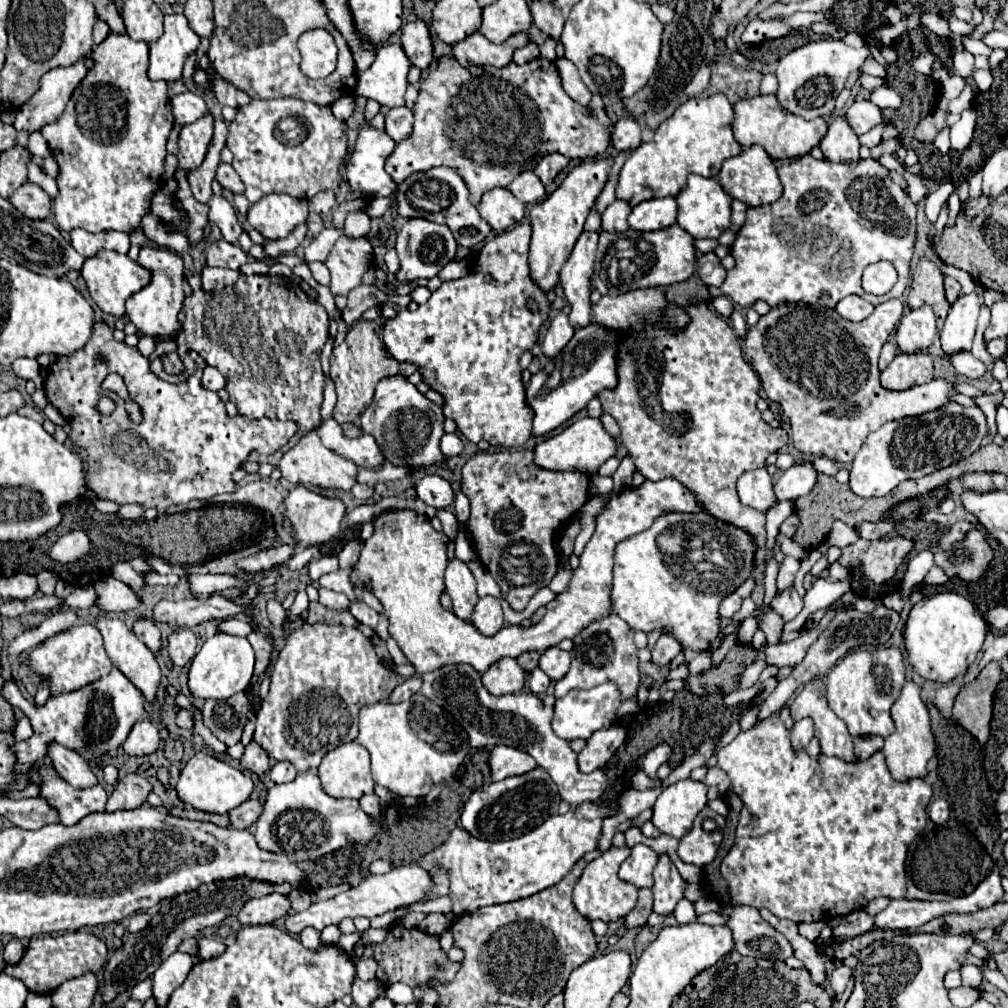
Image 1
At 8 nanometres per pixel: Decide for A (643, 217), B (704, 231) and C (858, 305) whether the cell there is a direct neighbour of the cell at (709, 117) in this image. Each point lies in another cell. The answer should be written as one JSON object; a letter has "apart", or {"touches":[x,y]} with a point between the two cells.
{"A":{"touches":[652,198]},"B":{"touches":[694,174]},"C":"apart"}

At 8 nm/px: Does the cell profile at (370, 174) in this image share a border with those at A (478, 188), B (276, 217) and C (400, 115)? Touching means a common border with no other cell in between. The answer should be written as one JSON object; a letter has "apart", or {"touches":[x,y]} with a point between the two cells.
{"A":{"touches":[386,170]},"B":"apart","C":{"touches":[390,136]}}

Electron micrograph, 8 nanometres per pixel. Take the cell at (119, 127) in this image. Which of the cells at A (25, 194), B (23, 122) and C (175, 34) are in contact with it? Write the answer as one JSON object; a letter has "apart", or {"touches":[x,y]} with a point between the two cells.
{"A":{"touches":[51,209]},"B":{"touches":[72,93]},"C":{"touches":[148,68]}}

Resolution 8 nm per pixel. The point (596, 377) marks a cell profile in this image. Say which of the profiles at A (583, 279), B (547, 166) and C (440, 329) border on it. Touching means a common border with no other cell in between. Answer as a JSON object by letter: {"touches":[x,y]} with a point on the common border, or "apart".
{"A":{"touches":[584,326]},"B":"apart","C":{"touches":[530,409]}}

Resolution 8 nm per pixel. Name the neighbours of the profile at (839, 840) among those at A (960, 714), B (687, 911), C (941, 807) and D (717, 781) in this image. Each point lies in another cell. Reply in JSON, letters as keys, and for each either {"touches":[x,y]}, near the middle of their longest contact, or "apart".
{"A":"apart","B":"apart","C":{"touches":[928,804]},"D":{"touches":[728,776]}}

